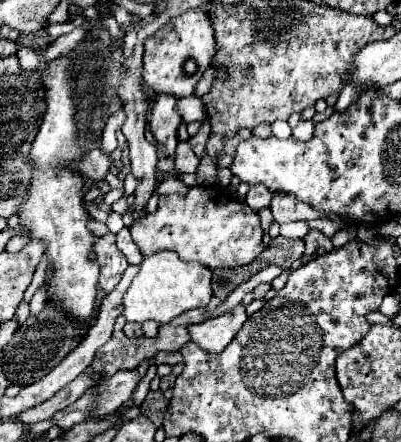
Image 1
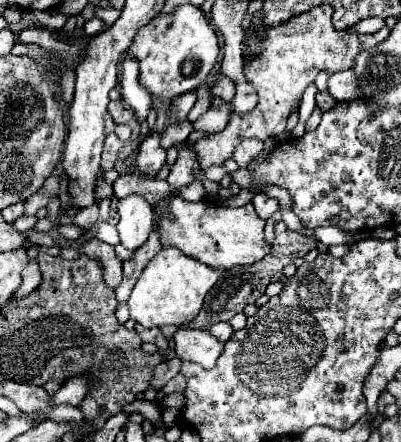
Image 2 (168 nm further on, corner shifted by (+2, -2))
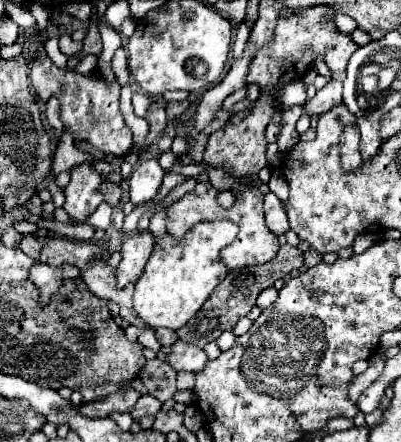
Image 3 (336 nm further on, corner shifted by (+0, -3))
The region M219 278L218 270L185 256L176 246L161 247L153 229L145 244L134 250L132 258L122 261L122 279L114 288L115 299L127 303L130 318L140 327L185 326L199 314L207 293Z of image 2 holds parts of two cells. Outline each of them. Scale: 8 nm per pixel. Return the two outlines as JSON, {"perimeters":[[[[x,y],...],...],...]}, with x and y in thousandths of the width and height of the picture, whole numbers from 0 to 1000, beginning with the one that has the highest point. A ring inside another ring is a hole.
{"perimeters":[[[[382,518],[362,552],[354,552],[347,563],[334,566],[329,584],[304,590],[302,640],[284,652],[287,676],[294,686],[317,686],[327,656],[332,656],[347,624],[362,611],[367,595],[401,563],[397,532],[392,532],[389,518]]],[[[439,557],[404,559],[367,595],[327,656],[317,692],[349,740],[404,742],[414,733],[461,738],[476,731],[506,695],[511,672],[549,629],[549,615],[451,572]]]]}

